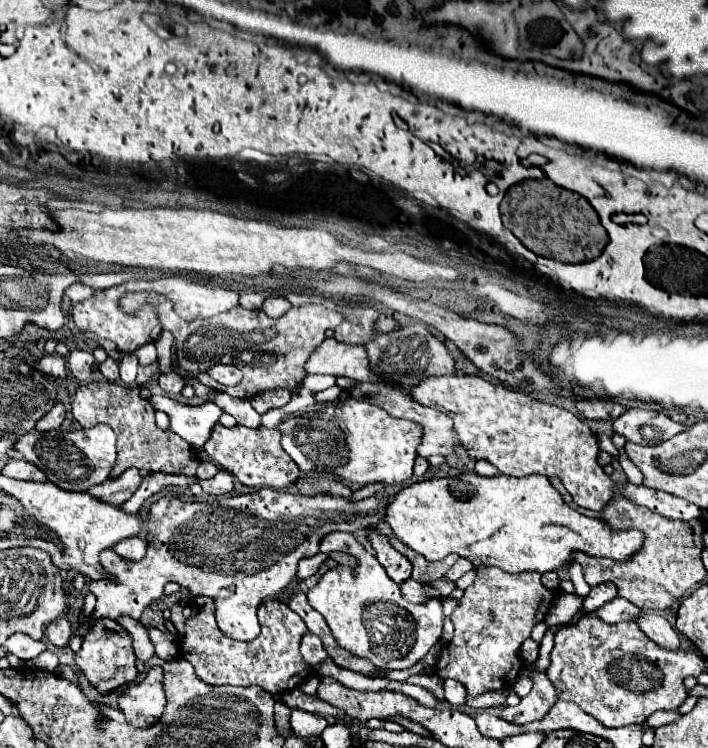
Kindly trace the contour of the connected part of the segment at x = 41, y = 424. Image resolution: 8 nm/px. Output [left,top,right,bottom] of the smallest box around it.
[36,403,66,433]

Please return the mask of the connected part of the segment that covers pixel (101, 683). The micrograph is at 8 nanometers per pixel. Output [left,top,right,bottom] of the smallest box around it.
[76,619,138,695]

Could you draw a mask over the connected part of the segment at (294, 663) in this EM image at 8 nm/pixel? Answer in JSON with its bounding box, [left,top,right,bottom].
[180,597,312,695]

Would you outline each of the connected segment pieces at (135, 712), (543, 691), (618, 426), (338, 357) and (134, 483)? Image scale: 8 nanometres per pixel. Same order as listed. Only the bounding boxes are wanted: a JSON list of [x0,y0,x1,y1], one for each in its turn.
[[120,667,166,729],[502,669,558,725],[614,409,684,445],[304,339,380,383],[86,469,142,505]]

